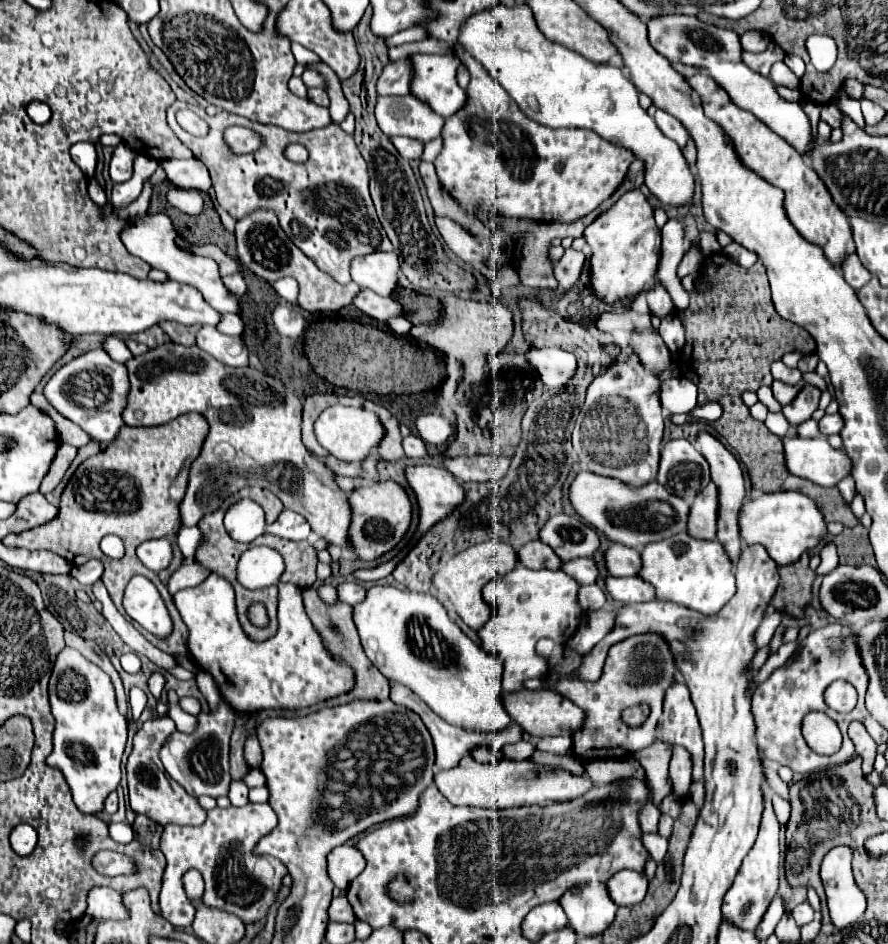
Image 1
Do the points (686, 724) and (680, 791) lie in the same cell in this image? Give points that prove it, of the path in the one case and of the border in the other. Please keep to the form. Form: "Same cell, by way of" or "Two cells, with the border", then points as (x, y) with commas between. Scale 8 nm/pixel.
Two cells, with the border (674, 746), (683, 746), (692, 755), (692, 782)

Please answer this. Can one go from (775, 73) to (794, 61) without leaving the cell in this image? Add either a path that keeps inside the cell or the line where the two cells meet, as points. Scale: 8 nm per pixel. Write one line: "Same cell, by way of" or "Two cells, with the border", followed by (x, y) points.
Two cells, with the border (784, 61), (785, 64), (794, 72), (794, 74), (801, 79)

